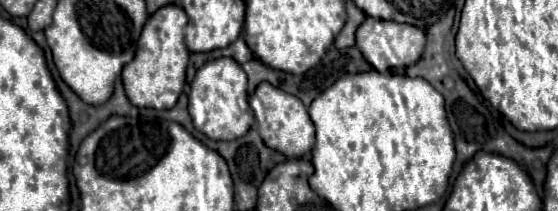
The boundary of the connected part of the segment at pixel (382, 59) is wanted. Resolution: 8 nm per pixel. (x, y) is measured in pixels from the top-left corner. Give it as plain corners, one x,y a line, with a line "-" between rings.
366,17
364,23
356,29
356,45
362,51
364,59
380,73
390,69
402,69
412,63
416,63
424,49
424,31
418,27
412,27
408,23
396,23
396,21
382,21

